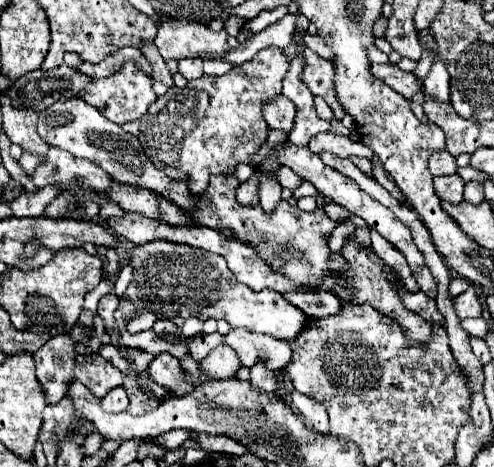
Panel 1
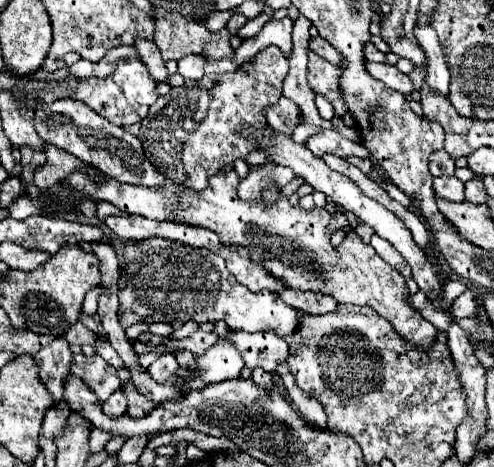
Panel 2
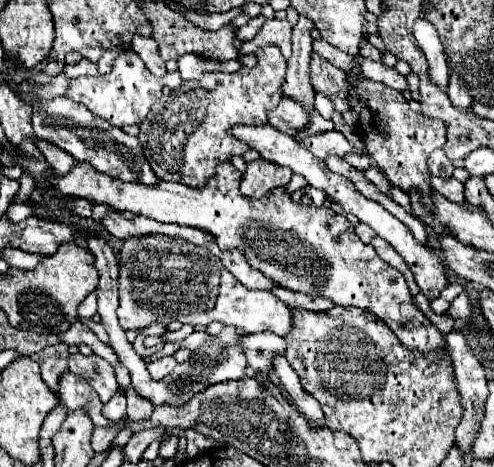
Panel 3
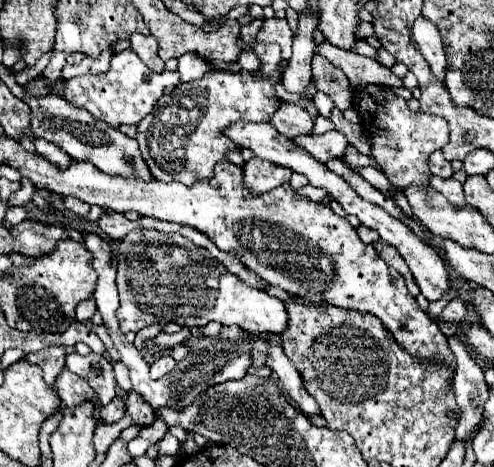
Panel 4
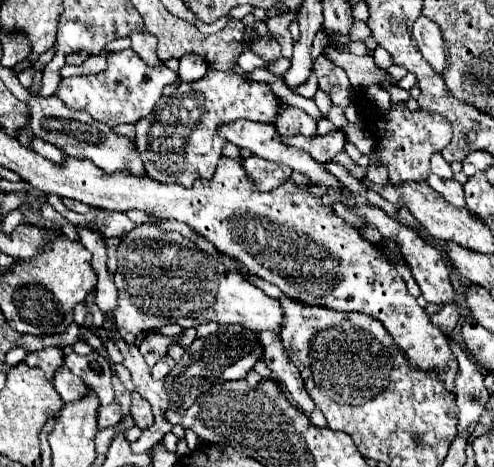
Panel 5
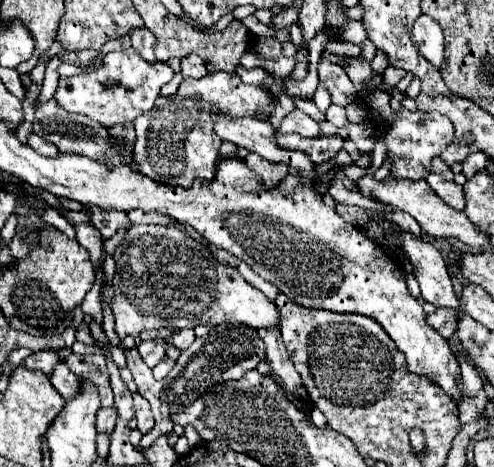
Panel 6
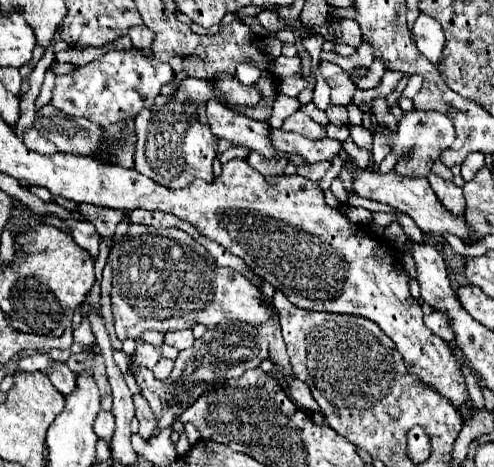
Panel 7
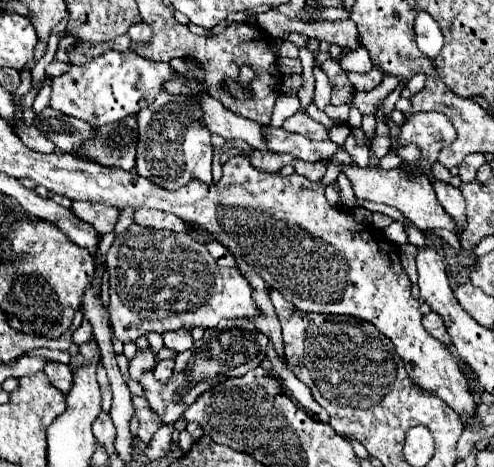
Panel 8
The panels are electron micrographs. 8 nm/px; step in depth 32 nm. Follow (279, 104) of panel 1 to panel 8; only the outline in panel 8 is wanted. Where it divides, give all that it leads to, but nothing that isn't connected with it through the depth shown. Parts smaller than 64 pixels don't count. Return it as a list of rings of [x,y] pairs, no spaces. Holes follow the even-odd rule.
[[[296,112],[294,116],[290,116],[284,122],[282,128],[288,132],[298,132],[302,136],[308,136],[310,140],[326,140],[328,138],[328,130],[322,124],[314,122],[306,112]]]

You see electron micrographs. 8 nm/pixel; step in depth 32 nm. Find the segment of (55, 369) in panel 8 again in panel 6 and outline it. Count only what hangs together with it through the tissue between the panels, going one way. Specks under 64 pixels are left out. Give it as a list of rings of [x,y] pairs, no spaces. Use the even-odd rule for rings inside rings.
[[[60,362],[60,364],[56,366],[56,372],[52,374],[50,382],[54,384],[54,388],[58,390],[58,394],[60,394],[64,400],[70,400],[70,398],[78,396],[80,390],[82,390],[80,378],[78,378],[76,374],[72,374],[64,362]]]

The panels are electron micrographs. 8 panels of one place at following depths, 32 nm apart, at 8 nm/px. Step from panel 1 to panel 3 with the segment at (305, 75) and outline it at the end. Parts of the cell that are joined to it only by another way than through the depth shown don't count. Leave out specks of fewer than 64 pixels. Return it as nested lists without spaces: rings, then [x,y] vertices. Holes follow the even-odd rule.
[[[312,54],[310,56],[310,82],[312,82],[314,92],[322,92],[324,96],[328,96],[340,114],[348,110],[348,102],[346,102],[348,92],[344,92],[344,72],[340,68]]]

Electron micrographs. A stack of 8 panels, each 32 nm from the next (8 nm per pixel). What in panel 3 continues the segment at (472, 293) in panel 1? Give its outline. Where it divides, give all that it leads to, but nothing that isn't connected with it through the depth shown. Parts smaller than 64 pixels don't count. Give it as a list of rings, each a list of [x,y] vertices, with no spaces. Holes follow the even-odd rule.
[[[462,292],[448,308],[448,314],[452,318],[470,318],[474,312],[474,306],[472,306],[472,298],[468,292]]]

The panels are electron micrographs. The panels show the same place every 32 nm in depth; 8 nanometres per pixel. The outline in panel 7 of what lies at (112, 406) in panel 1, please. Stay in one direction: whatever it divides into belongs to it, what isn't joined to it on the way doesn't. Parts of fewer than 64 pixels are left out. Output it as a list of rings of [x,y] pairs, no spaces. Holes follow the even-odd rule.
[[[100,410],[98,418],[94,422],[94,432],[100,438],[106,438],[110,442],[112,432],[114,432],[114,414],[110,410]]]

